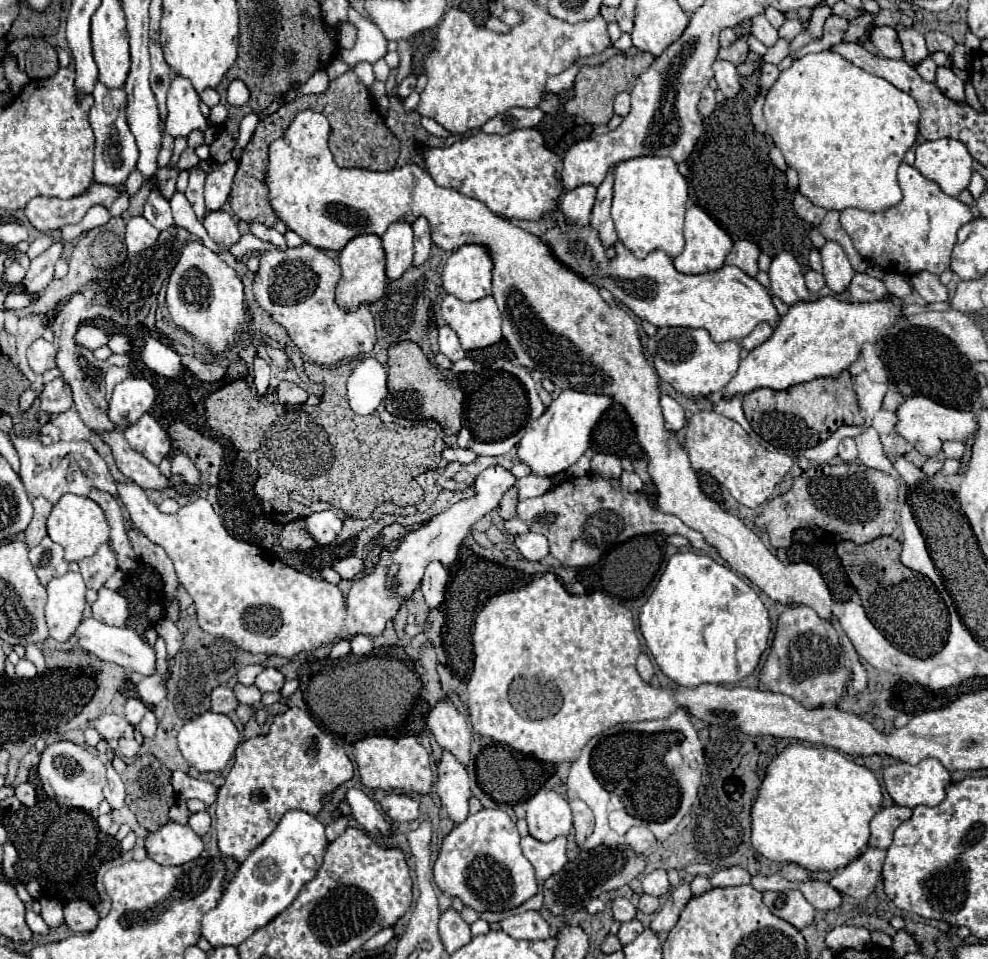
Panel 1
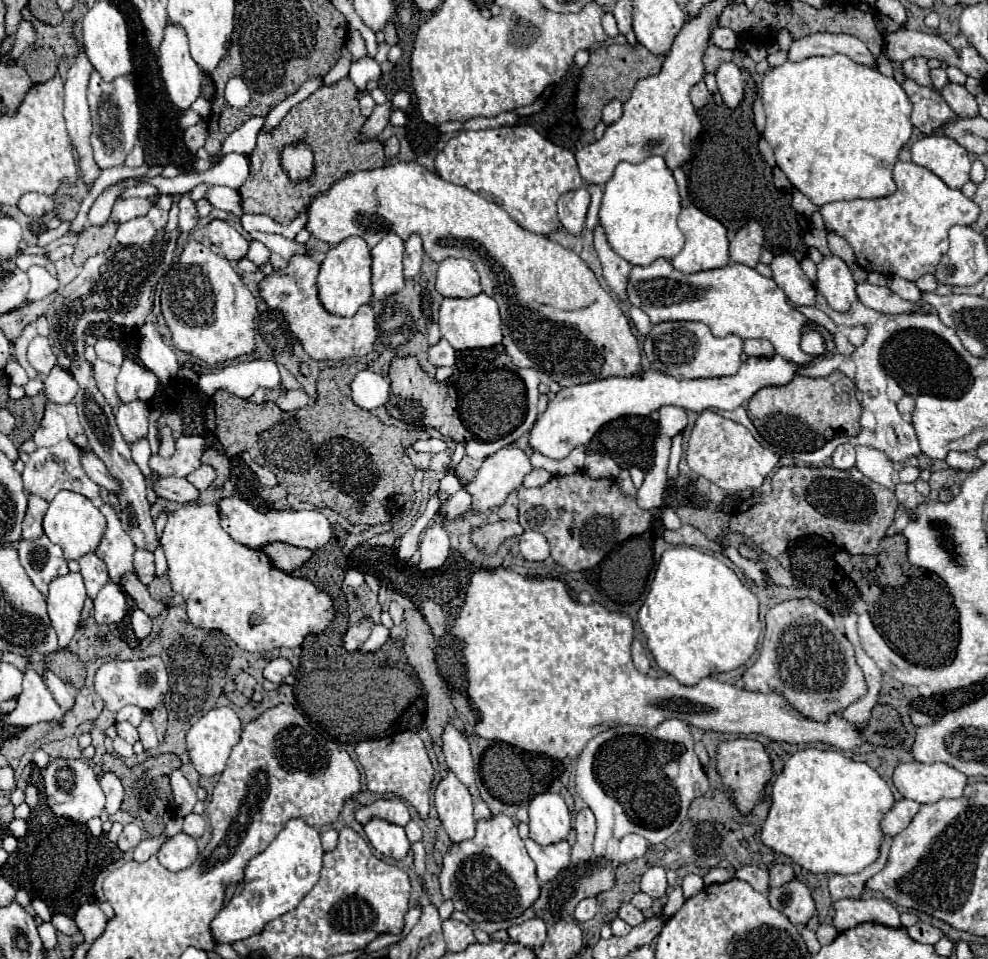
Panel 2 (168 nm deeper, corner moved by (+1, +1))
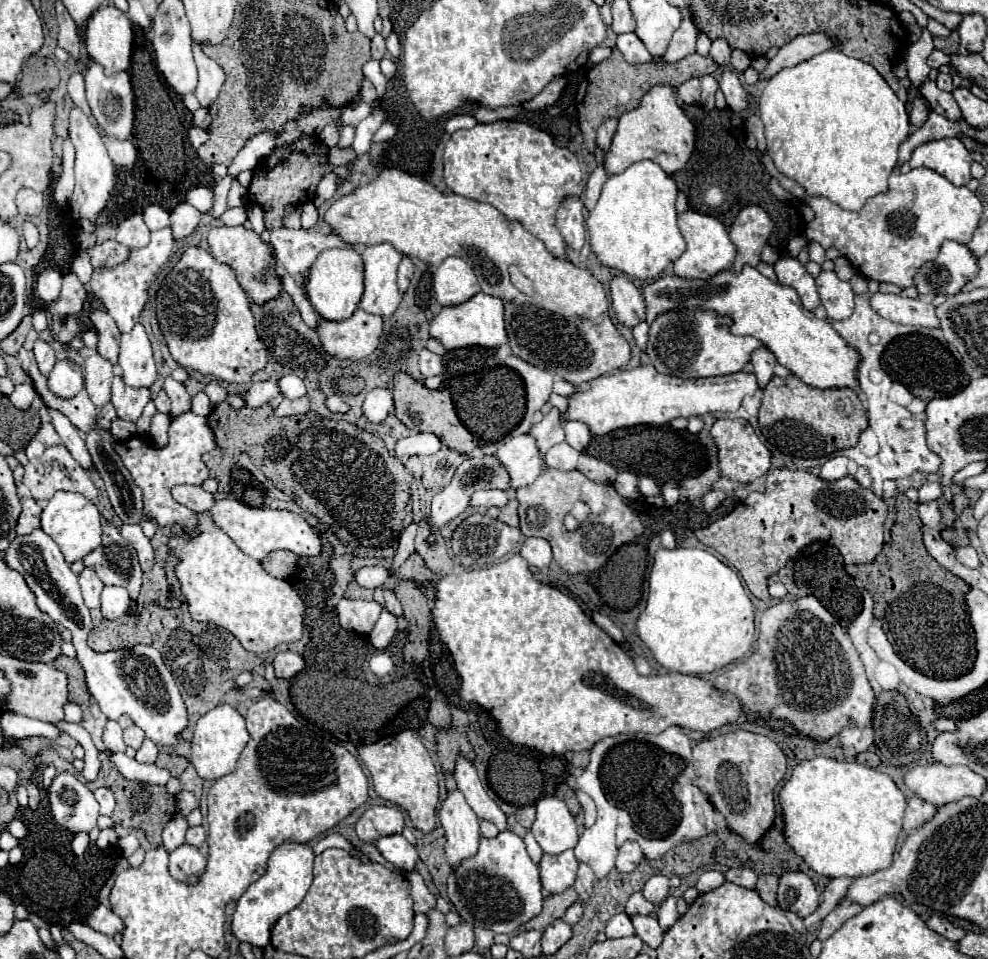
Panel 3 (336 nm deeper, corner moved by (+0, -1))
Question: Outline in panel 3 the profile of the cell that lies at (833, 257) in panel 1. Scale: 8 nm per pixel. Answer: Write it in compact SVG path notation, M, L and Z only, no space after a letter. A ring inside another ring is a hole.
M821 271L817 277L821 303L829 319L847 319L853 311L853 289L833 271Z

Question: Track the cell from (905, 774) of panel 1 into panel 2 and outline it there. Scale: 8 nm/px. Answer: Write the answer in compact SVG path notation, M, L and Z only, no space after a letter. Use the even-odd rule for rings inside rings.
M900 763L892 781L904 799L916 803L936 803L946 797L962 797L968 777L946 763Z

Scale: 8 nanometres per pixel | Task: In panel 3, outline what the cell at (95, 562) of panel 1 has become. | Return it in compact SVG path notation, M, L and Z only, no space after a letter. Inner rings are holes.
M83 569L83 573L79 575L79 587L81 587L81 593L83 593L83 599L85 599L85 605L89 609L97 609L101 605L99 601L99 595L101 595L101 589L103 589L103 583L101 579L95 575L95 571L91 569Z

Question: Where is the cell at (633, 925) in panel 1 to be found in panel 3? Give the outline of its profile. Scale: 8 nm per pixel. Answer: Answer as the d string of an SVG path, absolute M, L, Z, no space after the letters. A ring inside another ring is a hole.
M617 913L617 915L613 915L613 917L607 921L605 935L607 935L609 939L615 939L615 937L631 937L631 935L635 935L631 917L629 917L627 913Z

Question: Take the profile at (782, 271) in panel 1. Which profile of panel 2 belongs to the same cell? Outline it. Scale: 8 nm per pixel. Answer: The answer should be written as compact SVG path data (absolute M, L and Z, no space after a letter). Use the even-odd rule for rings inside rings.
M784 253L776 255L770 263L772 279L786 293L788 301L794 305L814 305L816 303L816 287L800 269L800 263Z

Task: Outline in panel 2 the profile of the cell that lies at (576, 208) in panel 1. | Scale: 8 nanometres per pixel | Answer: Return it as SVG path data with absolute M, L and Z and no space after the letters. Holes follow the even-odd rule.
M588 189L568 191L558 199L558 217L564 229L572 235L580 235L586 223L586 211L590 205Z

